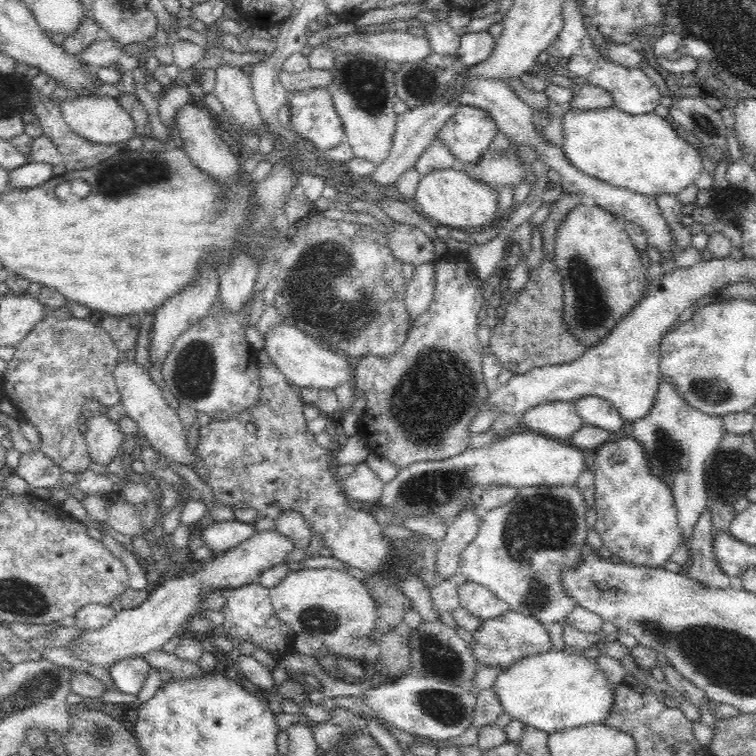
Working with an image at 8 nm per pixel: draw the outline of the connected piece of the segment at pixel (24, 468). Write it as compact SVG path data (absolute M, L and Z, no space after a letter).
M35 448L20 455L19 464L14 470L31 488L52 488L60 483L63 471L52 458Z

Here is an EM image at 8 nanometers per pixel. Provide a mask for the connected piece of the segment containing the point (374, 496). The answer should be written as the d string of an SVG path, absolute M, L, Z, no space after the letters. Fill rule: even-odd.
M365 463L356 466L353 473L340 480L343 493L349 502L360 502L364 508L377 505L383 491L383 482Z

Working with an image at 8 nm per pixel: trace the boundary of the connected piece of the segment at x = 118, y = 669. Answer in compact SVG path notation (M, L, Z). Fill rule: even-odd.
M142 657L118 662L110 666L108 671L118 691L124 694L134 694L134 696L137 696L140 688L144 686L148 673L153 672L150 663Z

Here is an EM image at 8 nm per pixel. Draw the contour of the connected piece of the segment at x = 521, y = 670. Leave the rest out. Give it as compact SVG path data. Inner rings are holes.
M551 650L502 668L500 676L496 678L494 686L490 689L496 691L504 712L508 713L512 720L522 721L524 725L530 725L548 734L576 726L586 726L586 724L604 724L604 720L610 716L614 706L614 686L598 668L596 661L563 651Z

